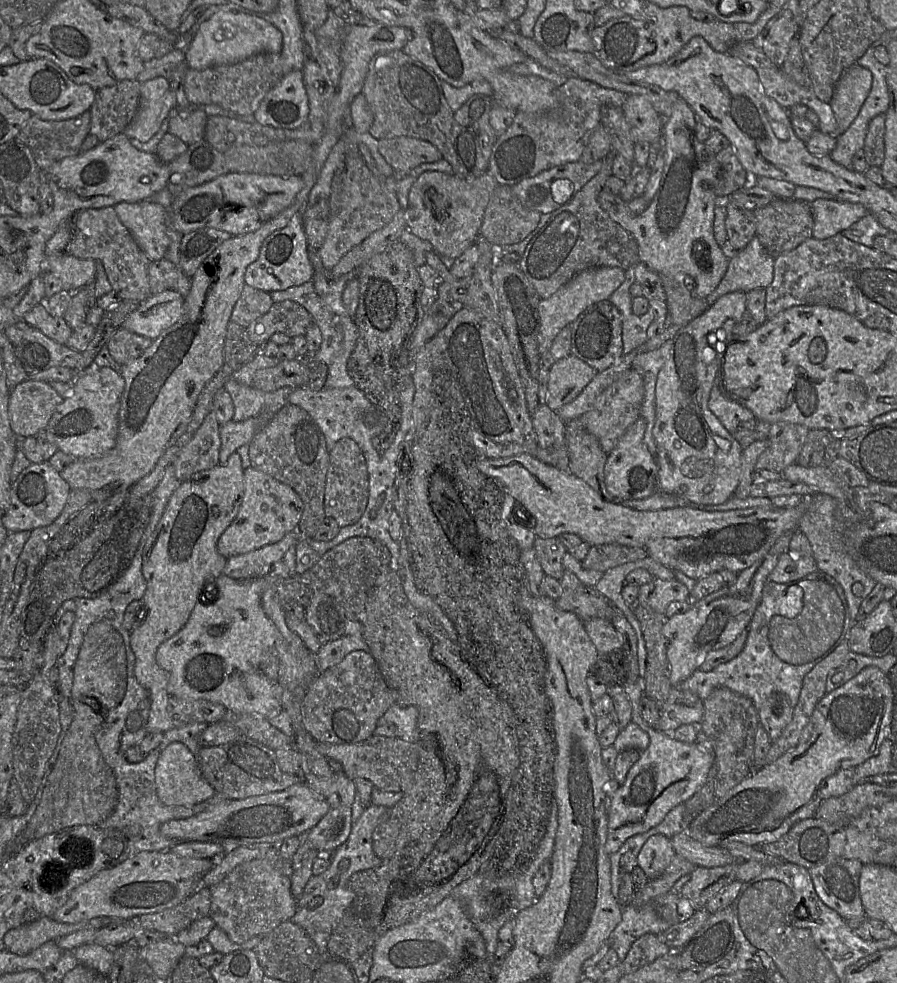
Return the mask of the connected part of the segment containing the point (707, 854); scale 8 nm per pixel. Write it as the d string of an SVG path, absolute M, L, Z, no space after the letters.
M686 831L671 838L676 854L684 857L697 866L713 868L731 864L737 861L723 847L706 847L691 838Z

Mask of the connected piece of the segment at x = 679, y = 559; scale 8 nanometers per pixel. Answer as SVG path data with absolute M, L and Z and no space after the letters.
M520 454L506 458L480 457L477 467L484 475L499 480L506 491L514 498L520 509L518 513L525 513L530 527L538 538L557 538L563 533L579 536L590 546L603 544L619 544L638 547L646 551L647 555L672 571L679 571L697 581L709 574L729 570L740 573L751 567L755 562L766 556L775 542L786 532L794 532L799 520L808 507L810 497L793 508L765 509L762 507L747 508L730 511L705 511L692 507L677 507L655 511L640 511L634 508L614 504L604 499L585 481L572 473L542 462L530 454Z

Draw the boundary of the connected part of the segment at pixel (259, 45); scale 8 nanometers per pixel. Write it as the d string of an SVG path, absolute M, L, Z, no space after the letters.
M221 11L203 22L185 52L189 68L201 70L216 65L235 64L257 53L280 53L282 33L262 18L242 12Z

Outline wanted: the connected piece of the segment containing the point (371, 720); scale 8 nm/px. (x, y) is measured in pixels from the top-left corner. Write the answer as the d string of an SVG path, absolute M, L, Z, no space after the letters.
M357 650L312 681L302 702L302 721L317 742L359 743L374 735L378 719L395 702L396 693L385 683L373 656Z

